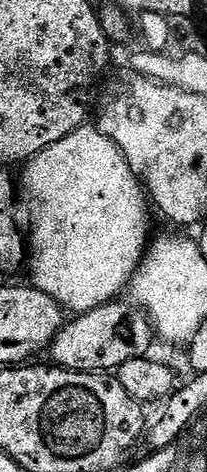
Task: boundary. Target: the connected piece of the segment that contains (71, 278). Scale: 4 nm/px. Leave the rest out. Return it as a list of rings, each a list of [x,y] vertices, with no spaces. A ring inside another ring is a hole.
[[[85,124],[79,133],[72,135],[68,141],[60,141],[59,145],[48,153],[42,153],[41,158],[37,158],[33,162],[31,170],[36,172],[36,210],[24,210],[24,223],[28,226],[28,230],[32,230],[32,267],[33,276],[40,278],[43,287],[47,290],[56,290],[56,294],[60,294],[60,298],[65,301],[76,302],[76,308],[84,306],[87,312],[90,309],[107,305],[110,299],[115,299],[119,290],[119,285],[126,280],[126,276],[130,274],[130,270],[144,259],[144,245],[148,242],[148,204],[150,206],[150,198],[146,193],[146,187],[143,182],[137,178],[136,174],[130,168],[130,164],[126,160],[126,156],[118,148],[118,144],[103,129],[95,130],[92,124]]]

